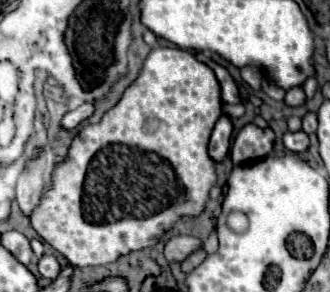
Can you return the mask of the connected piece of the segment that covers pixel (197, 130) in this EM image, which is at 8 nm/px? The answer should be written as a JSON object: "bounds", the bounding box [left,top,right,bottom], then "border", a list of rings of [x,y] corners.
{"bounds":[30,46,222,266],"border":[[[156,46],[152,48],[152,52],[148,54],[148,58],[142,64],[142,70],[138,74],[138,78],[124,90],[122,98],[118,100],[118,104],[114,108],[110,108],[108,112],[104,112],[102,120],[98,124],[88,124],[84,126],[72,140],[70,148],[68,148],[68,156],[66,160],[62,160],[60,164],[52,166],[50,172],[50,180],[46,184],[44,196],[40,200],[40,204],[32,210],[30,214],[30,222],[32,228],[38,232],[38,236],[48,242],[54,250],[58,250],[72,266],[96,266],[96,264],[110,264],[116,262],[120,256],[134,252],[134,250],[142,250],[148,246],[154,246],[158,242],[158,238],[172,228],[172,224],[180,218],[180,216],[198,216],[206,202],[208,202],[208,192],[216,182],[216,174],[214,174],[214,162],[208,156],[208,140],[212,134],[212,128],[216,124],[216,120],[222,116],[222,100],[220,100],[220,84],[214,76],[214,72],[200,60],[196,60],[194,54],[190,54],[188,50],[180,50],[180,48],[164,48],[164,46]]]}

